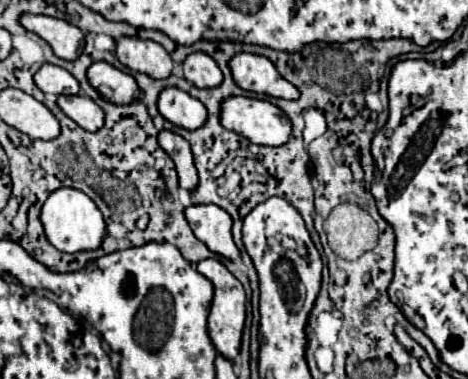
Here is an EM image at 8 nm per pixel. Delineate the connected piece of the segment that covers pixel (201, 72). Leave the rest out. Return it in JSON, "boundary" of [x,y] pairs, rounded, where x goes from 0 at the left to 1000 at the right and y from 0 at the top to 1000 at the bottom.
{"boundary":[[[436,137],[402,142],[389,164],[389,195],[402,216],[410,216],[423,232],[453,232],[453,227],[470,222],[470,211],[474,211],[470,179]]]}

